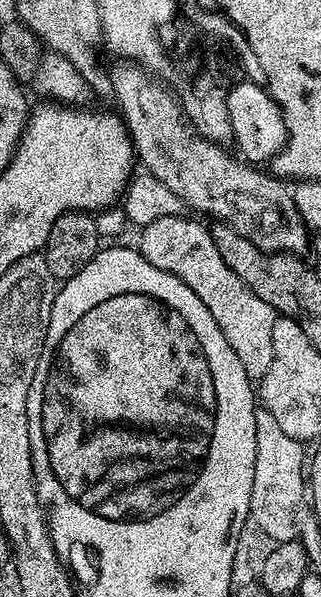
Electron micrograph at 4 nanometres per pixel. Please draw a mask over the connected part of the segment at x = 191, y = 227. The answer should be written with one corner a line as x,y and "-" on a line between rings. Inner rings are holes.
189,216
157,219
140,229
142,245
140,252
152,267
160,267
160,271
168,271
176,275
212,311
212,319
224,331
224,339
236,351
236,359
244,366
244,371
252,379
260,379
272,367
272,329
278,322
279,314
274,312
260,295
256,295
234,274
232,267
220,259
220,251
216,251
216,243
210,237
210,230
198,221
189,221

